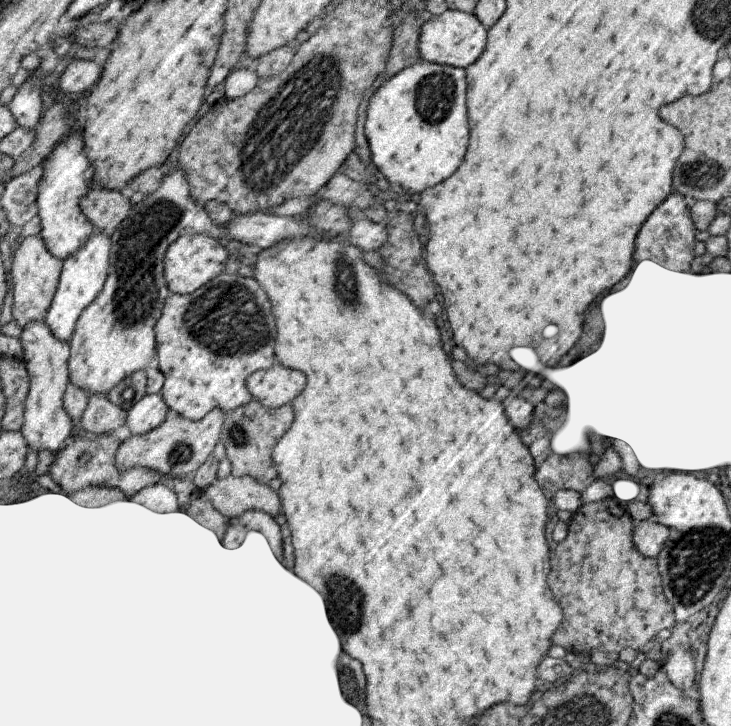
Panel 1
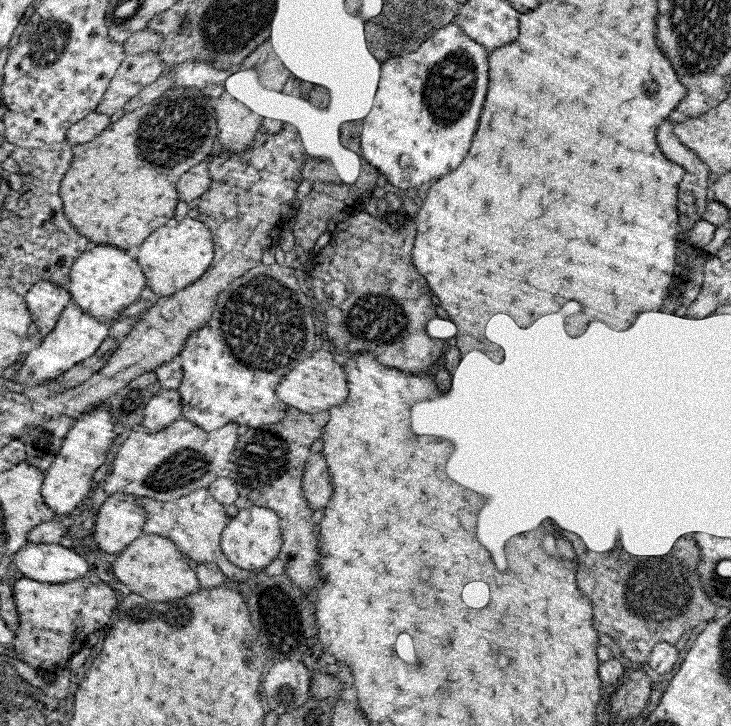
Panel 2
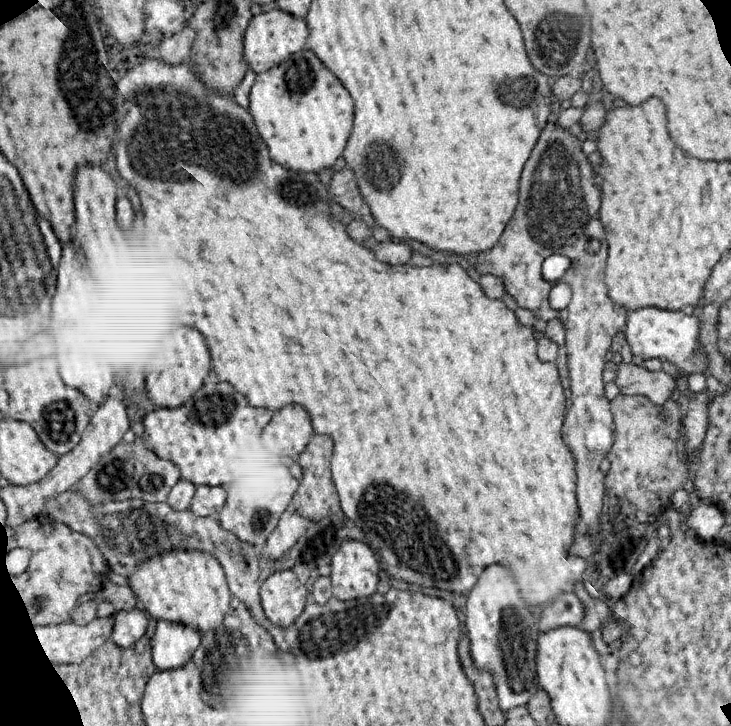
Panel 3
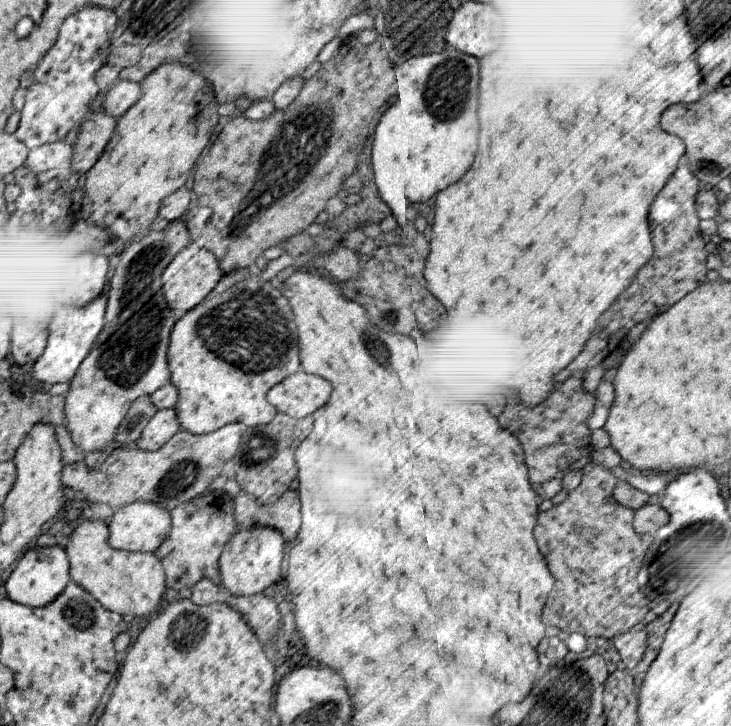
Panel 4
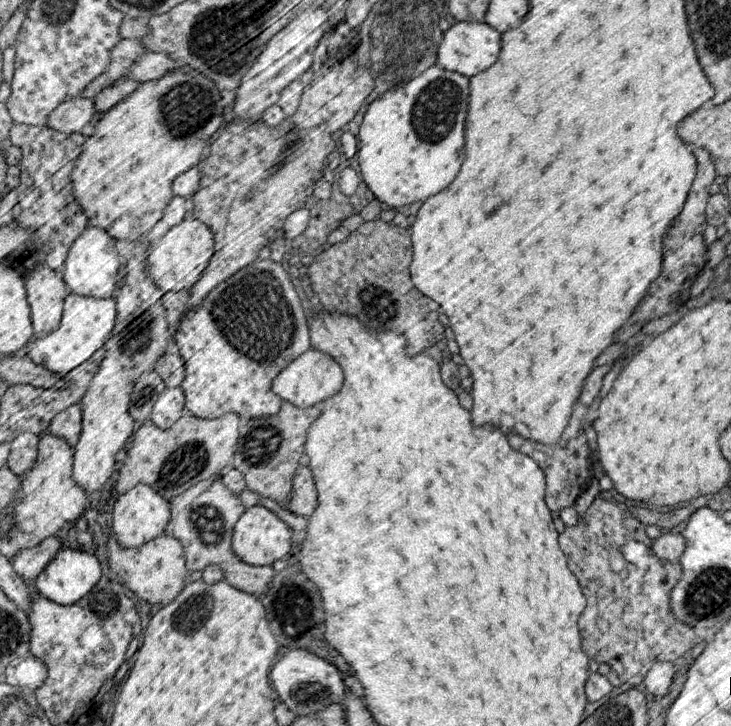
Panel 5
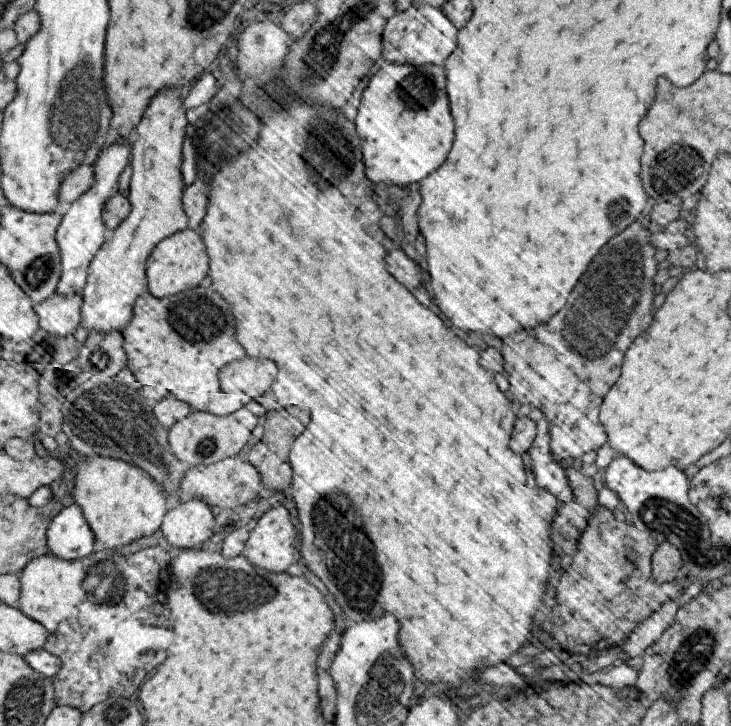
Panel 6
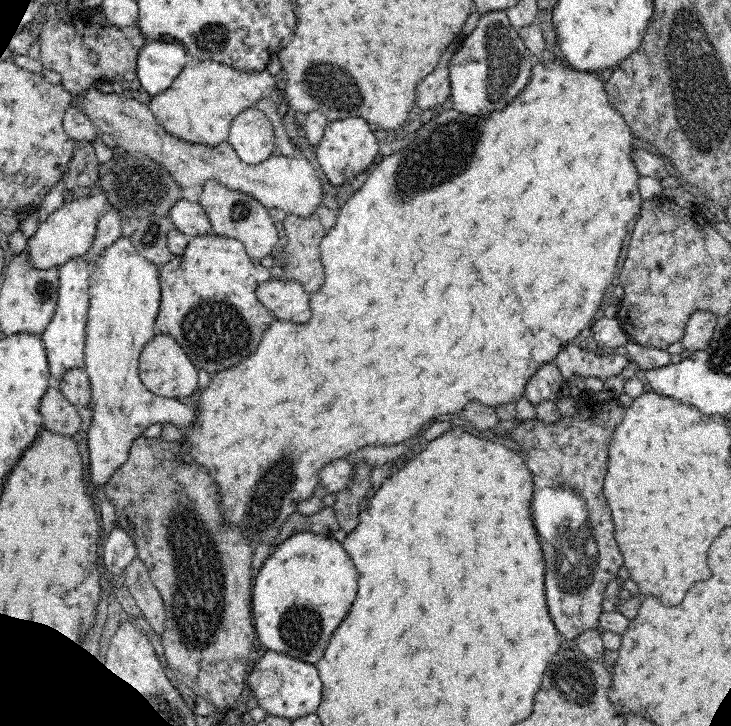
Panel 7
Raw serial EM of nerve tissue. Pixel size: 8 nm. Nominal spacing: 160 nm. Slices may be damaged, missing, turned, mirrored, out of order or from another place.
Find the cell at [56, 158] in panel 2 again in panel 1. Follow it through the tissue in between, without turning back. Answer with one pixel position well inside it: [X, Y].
[19, 202]

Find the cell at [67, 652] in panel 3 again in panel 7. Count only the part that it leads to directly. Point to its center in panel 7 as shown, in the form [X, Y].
[287, 183]

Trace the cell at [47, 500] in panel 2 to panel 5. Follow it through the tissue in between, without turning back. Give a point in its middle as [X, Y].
[139, 339]

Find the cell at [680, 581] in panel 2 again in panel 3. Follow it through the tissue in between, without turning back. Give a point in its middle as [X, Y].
[647, 466]

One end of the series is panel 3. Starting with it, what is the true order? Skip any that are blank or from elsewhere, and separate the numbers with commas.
3, 6, 7, 1, 4, 5, 2

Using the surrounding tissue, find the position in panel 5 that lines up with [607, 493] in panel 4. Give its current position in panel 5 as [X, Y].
[614, 522]

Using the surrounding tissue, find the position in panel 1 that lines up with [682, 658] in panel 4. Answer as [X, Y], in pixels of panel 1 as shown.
[721, 677]

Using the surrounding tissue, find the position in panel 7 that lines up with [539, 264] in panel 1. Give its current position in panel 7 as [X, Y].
[474, 530]

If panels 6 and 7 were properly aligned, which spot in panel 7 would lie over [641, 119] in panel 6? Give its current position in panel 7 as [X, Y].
[515, 709]

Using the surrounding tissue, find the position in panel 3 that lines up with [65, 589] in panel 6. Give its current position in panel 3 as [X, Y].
[189, 712]

